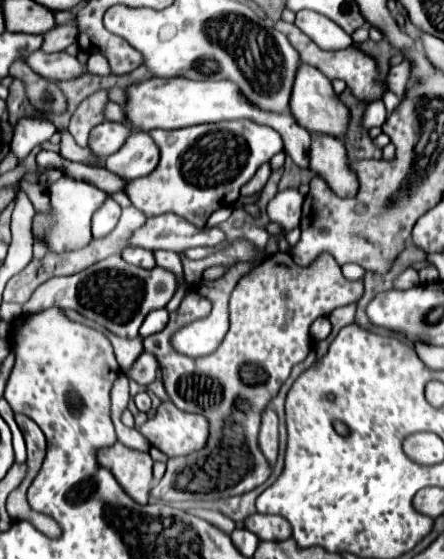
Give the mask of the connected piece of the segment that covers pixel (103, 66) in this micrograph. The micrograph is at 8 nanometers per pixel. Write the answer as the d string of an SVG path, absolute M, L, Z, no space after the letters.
M93 53L87 61L87 71L95 73L95 75L109 75L109 63L101 53Z

